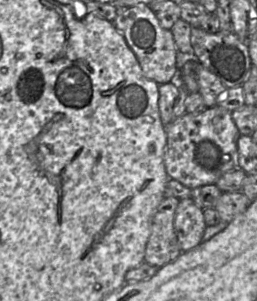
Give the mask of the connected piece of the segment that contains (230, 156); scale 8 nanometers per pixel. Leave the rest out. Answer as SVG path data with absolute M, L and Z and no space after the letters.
M216 105L199 114L184 114L165 126L164 164L167 175L189 189L215 184L226 172L238 168L237 141L241 136L232 112Z

